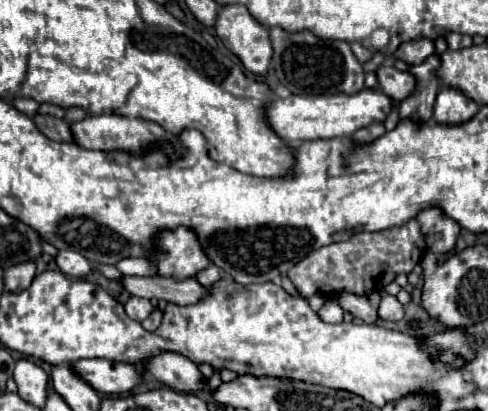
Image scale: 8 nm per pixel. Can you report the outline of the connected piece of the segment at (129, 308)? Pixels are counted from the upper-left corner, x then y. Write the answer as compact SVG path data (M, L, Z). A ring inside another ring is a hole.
M131 297L125 303L125 313L135 319L135 321L145 321L151 313L155 311L155 307L151 305L149 299L141 299L141 297Z

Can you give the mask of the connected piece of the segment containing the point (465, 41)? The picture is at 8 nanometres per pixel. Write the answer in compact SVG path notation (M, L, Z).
M449 33L447 35L447 45L449 45L449 49L461 49L461 47L469 47L471 45L471 39L469 39L469 35Z

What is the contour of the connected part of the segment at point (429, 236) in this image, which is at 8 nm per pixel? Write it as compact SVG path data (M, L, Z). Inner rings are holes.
M439 207L423 209L423 213L417 215L417 221L421 223L421 231L425 235L429 251L441 255L455 247L459 235L459 223L447 217Z

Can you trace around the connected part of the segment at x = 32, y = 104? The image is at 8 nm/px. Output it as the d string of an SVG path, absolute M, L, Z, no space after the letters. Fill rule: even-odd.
M17 97L17 99L13 99L11 103L13 103L19 111L23 111L25 115L29 115L29 117L33 117L33 115L37 113L37 107L39 107L37 101L33 101L33 99L25 99L25 97Z

